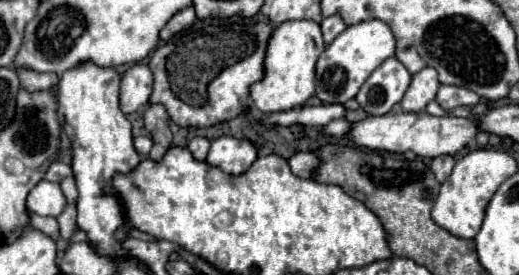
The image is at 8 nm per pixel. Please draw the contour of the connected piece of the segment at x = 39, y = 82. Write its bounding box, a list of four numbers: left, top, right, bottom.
[16,67,58,91]

